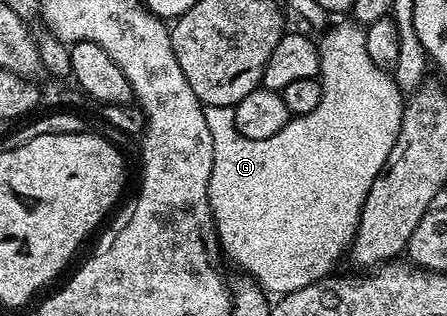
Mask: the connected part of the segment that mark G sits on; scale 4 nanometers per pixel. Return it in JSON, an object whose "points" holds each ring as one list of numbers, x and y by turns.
{"points":[[353,21,347,23,335,22,321,32,321,38,317,40,318,66,322,80,322,96,320,105,312,109,307,115,291,117,272,137,263,139,249,139,244,137,236,129,234,124,234,109,232,107,206,107,206,120,208,121,208,133,212,133,212,177,208,181,208,201,212,216,212,227,216,232,216,239,222,242,222,251,239,267,239,272,245,273,253,279,263,291,274,297,281,297,292,293,296,289,304,289,313,283,319,283,331,274,330,271,349,252,350,244,354,242,354,236,358,234,358,222,360,213,364,209,364,201,368,197,368,189,372,189,372,181,384,169,384,161,388,161,388,153,392,153,392,145,396,145,400,125,402,124,402,108,404,106,404,94,394,80,393,74,385,67,378,67,372,57,368,57,368,45,366,44,366,32,359,24]]}

